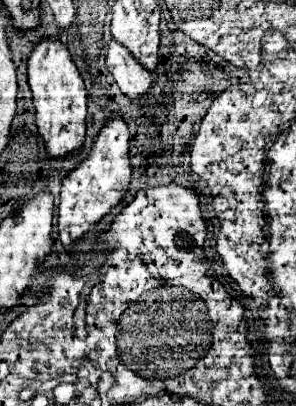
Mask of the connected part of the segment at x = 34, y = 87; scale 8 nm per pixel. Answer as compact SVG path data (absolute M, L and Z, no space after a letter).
M59 39L41 41L29 57L29 87L33 91L35 125L45 141L45 151L51 159L65 159L77 153L85 141L87 97L85 83L69 57L69 51Z

